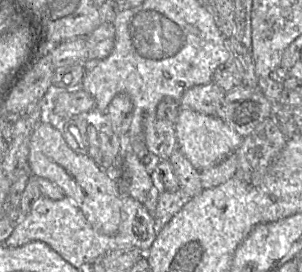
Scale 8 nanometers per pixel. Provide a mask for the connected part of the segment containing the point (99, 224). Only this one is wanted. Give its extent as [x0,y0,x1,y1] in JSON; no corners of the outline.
[28,121,122,236]

